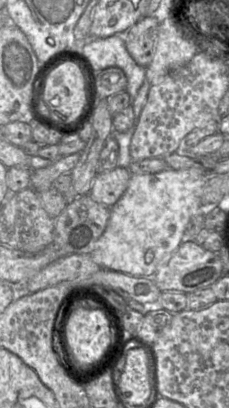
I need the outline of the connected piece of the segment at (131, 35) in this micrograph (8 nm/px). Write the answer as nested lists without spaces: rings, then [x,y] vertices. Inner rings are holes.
[[[143,16],[122,34],[127,51],[138,65],[147,68],[151,63],[158,32],[158,20],[154,16]]]

